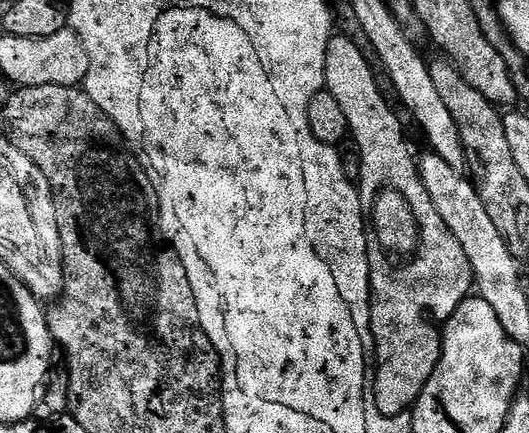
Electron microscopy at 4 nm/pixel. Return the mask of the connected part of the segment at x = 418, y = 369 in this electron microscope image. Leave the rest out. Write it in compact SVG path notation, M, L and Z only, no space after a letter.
M342 35L332 36L327 54L325 55L325 86L326 92L341 103L345 110L345 119L349 119L350 140L355 140L359 148L359 177L357 188L359 196L363 198L364 206L371 206L375 197L375 189L379 185L395 185L395 189L403 189L407 193L409 204L413 206L416 221L420 222L415 261L407 273L391 273L391 265L379 257L379 273L371 273L371 328L377 334L377 357L383 360L377 373L377 400L379 410L388 415L403 415L419 400L421 391L425 391L425 383L434 375L437 363L443 354L443 328L448 319L461 307L461 303L472 296L473 274L471 264L461 251L461 243L445 227L445 223L435 212L435 205L431 201L431 193L419 174L419 163L416 154L411 154L407 146L404 125L399 122L399 113L392 109L391 104L381 95L377 87L377 79L365 63L365 55L361 55L361 47L353 43L353 39Z

